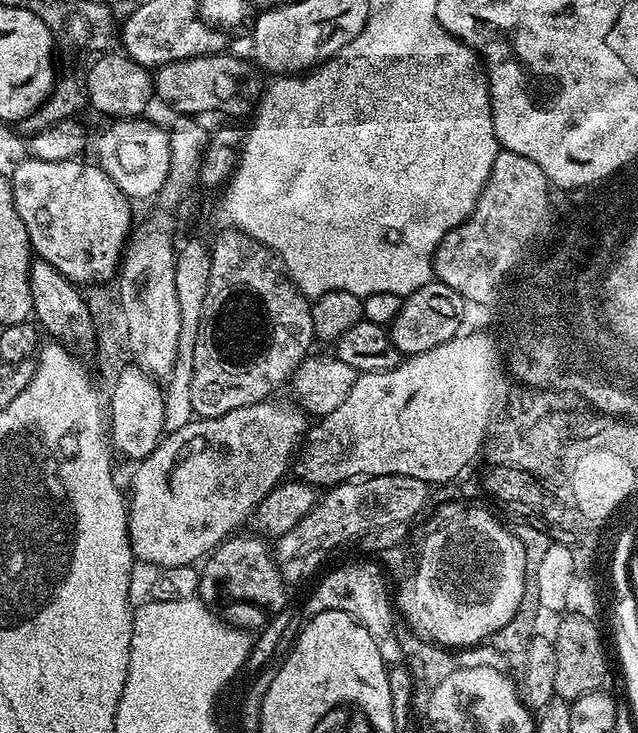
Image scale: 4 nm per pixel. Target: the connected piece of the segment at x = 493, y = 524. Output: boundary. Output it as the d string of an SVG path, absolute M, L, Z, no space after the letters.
M452 500L452 512L456 512L456 516L444 516L442 520L431 520L430 530L432 534L426 540L426 548L418 548L418 550L426 550L426 552L418 552L417 560L422 564L420 566L420 574L418 574L418 582L422 582L422 594L426 594L426 606L432 606L432 634L436 636L436 643L441 646L451 646L454 648L473 647L483 643L486 639L492 637L499 632L504 625L507 625L519 610L525 588L528 585L527 560L525 558L525 548L521 544L519 535L510 532L496 517L495 513L490 510L480 512L474 508L468 508L465 501Z

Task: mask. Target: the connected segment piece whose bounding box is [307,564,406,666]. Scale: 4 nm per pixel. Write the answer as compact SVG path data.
M344 564L324 577L319 577L320 585L312 592L308 600L309 617L322 614L326 610L338 610L350 614L374 638L385 664L400 666L406 657L400 645L400 632L392 621L394 604L390 599L390 584L384 581L384 572L376 564Z

